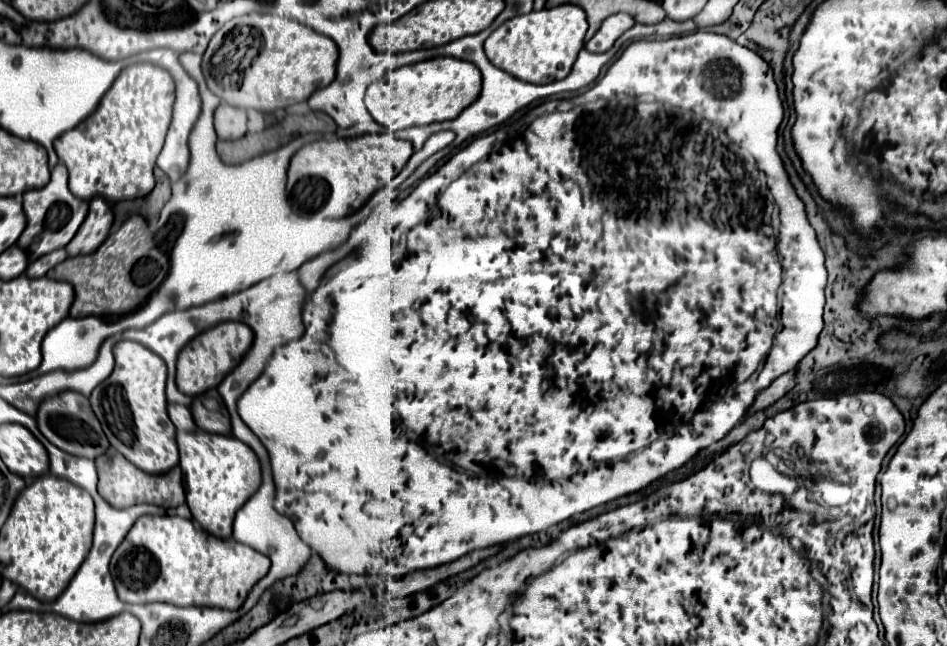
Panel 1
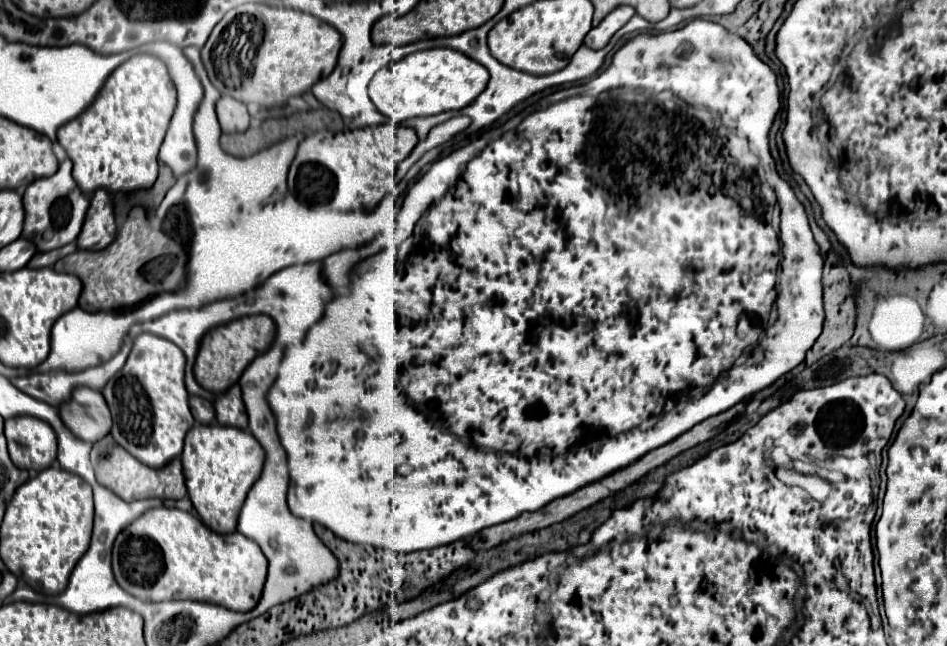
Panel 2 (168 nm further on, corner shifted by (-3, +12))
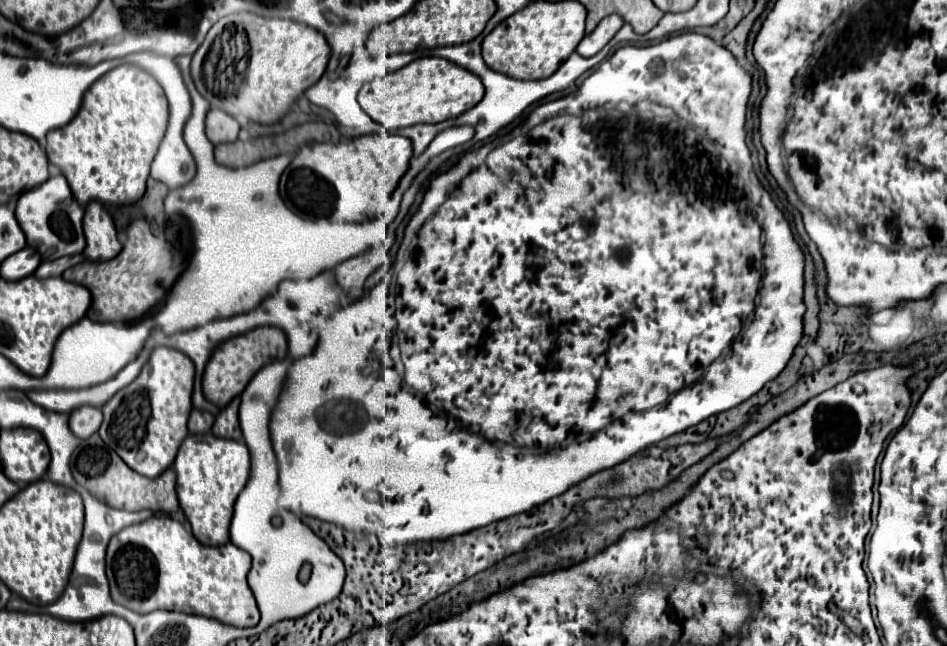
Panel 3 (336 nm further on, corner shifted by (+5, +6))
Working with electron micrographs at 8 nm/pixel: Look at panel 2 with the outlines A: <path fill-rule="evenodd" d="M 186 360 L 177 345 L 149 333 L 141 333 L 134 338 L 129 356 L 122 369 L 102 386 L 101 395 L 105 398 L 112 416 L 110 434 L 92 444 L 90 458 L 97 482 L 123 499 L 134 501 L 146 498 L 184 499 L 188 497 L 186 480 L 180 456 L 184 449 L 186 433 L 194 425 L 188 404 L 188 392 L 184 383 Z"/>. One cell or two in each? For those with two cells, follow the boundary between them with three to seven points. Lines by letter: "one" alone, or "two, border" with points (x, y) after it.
A: two, border (111, 434), (123, 448), (149, 466), (160, 467), (173, 458), (179, 458)

